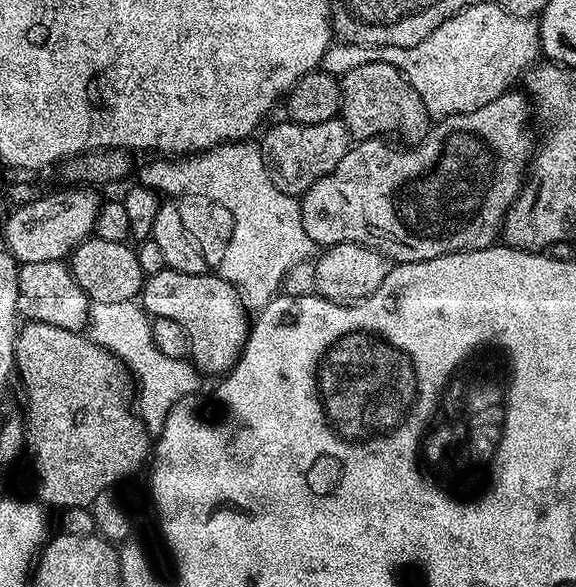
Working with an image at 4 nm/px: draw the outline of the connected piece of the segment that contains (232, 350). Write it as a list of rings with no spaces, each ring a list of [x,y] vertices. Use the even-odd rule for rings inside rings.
[[[165,266],[158,274],[145,279],[138,300],[149,317],[170,318],[170,322],[178,322],[178,326],[182,326],[188,339],[191,363],[205,377],[216,376],[215,378],[220,378],[231,372],[236,360],[242,354],[250,331],[249,313],[246,311],[244,303],[240,301],[240,295],[236,293],[236,287],[233,284],[226,282],[219,274],[205,274],[203,276],[182,274],[178,270]]]

